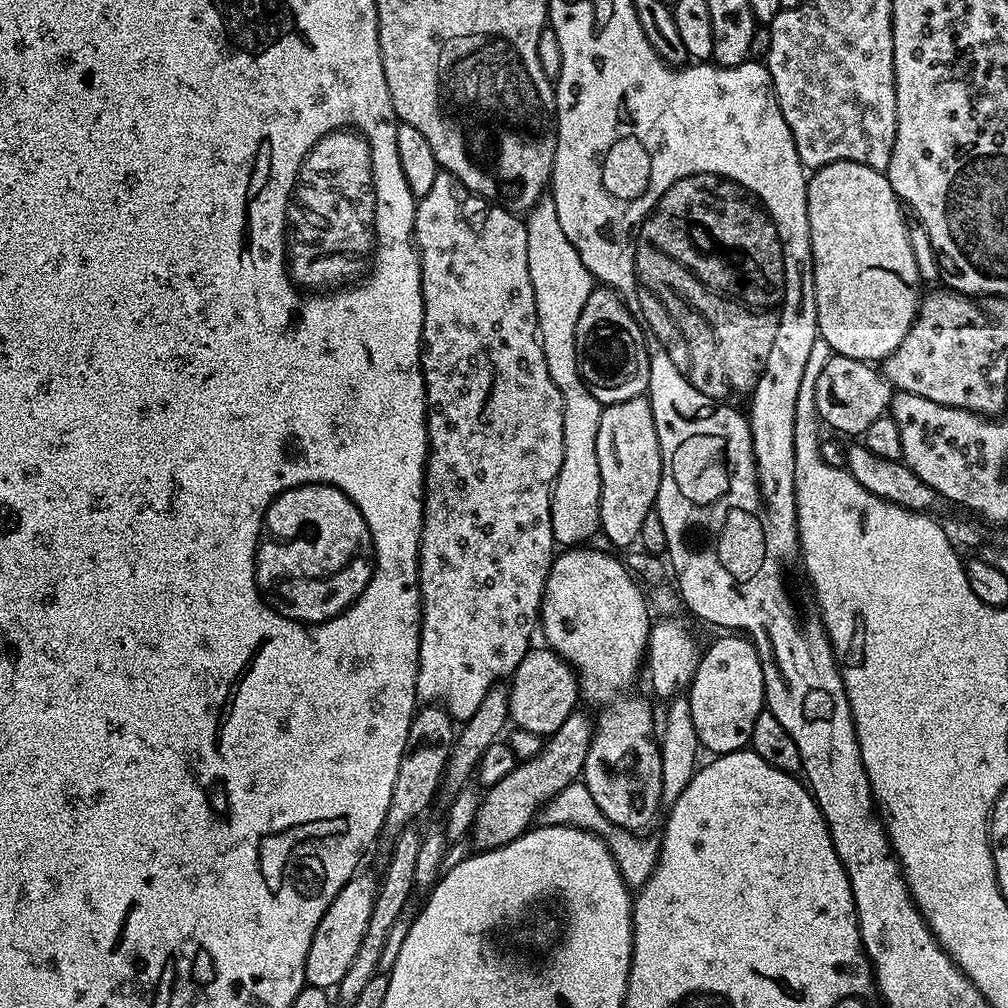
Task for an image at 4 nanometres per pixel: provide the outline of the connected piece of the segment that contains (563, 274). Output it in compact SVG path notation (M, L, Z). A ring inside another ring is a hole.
M550 196L541 197L526 216L526 258L530 266L530 286L534 286L534 306L536 325L540 331L542 354L546 358L546 370L562 394L562 466L558 478L552 483L552 538L560 546L580 546L592 535L601 531L600 526L600 471L598 470L598 422L602 405L580 376L579 359L576 357L576 331L586 300L594 289L594 277L578 258L578 250L566 238L562 225L558 222L558 210Z

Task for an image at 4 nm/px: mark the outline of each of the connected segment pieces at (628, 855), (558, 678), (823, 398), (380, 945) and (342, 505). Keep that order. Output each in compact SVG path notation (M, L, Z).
M573 782L568 784L558 794L550 797L544 807L538 813L538 820L541 825L553 828L562 826L563 828L583 828L586 832L592 832L604 842L608 847L608 853L611 854L618 870L622 874L625 884L629 886L639 886L648 879L656 866L657 849L640 841L639 835L633 834L627 828L620 828L616 824L610 823L598 810L594 798L590 798L590 790L586 790L583 782Z
M533 646L528 649L528 653L510 677L508 715L511 723L516 723L522 731L547 738L558 730L558 726L562 726L562 722L566 722L566 718L577 711L580 699L580 681L569 664L551 648Z
M833 355L822 366L818 382L814 386L814 398L820 420L836 432L845 432L848 438L859 437L878 417L889 411L894 391L891 384L876 372L867 360L855 360L845 356Z
M409 826L399 829L395 833L396 841L392 844L392 853L388 856L388 865L384 868L384 877L381 875L376 889L376 901L374 910L370 916L370 926L366 928L366 938L362 940L362 946L358 948L358 954L354 956L354 962L350 964L350 970L346 972L346 978L338 985L340 1000L345 1006L351 1006L358 1002L358 996L366 987L366 982L374 978L381 971L380 959L388 948L388 939L396 928L396 919L404 912L412 892L417 891L414 882L414 870L418 863L418 850L420 849L421 829L416 826Z
M303 484L277 496L268 508L268 512L264 516L260 546L256 549L256 587L260 589L264 599L272 605L275 612L282 614L288 620L297 620L299 624L321 624L324 620L332 620L339 612L347 610L366 590L372 577L373 567L372 532L366 526L366 518L362 518L358 506L354 506L354 502L350 502L350 498L346 498L346 494L342 494L342 490L329 484Z

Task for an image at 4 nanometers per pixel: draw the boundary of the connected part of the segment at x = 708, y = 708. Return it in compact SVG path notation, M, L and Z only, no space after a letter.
M720 634L709 648L705 647L686 697L701 749L709 748L712 754L747 749L754 722L766 708L762 662L751 639L740 634Z

